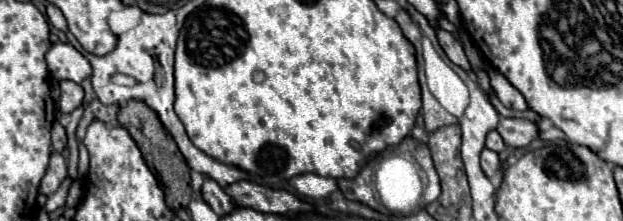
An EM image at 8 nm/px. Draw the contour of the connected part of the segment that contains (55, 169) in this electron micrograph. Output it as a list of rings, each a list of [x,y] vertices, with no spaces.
[[[53,152],[51,160],[49,160],[49,168],[47,168],[47,172],[45,172],[43,180],[41,180],[39,190],[43,194],[47,194],[47,196],[55,194],[57,188],[59,188],[59,184],[61,184],[61,180],[65,176],[67,176],[67,160],[63,158],[62,154]]]

